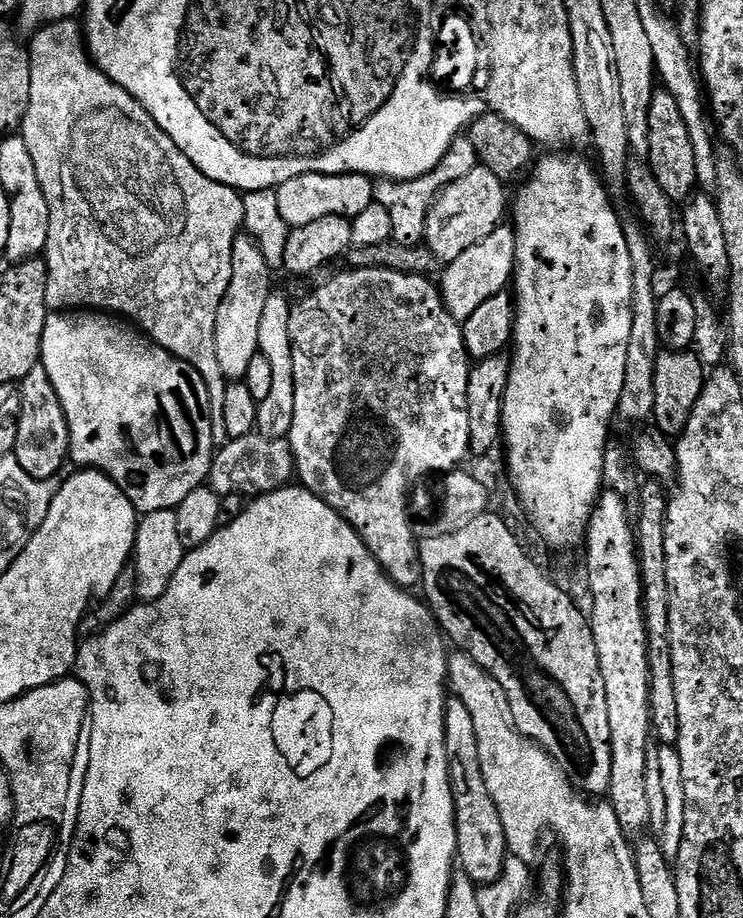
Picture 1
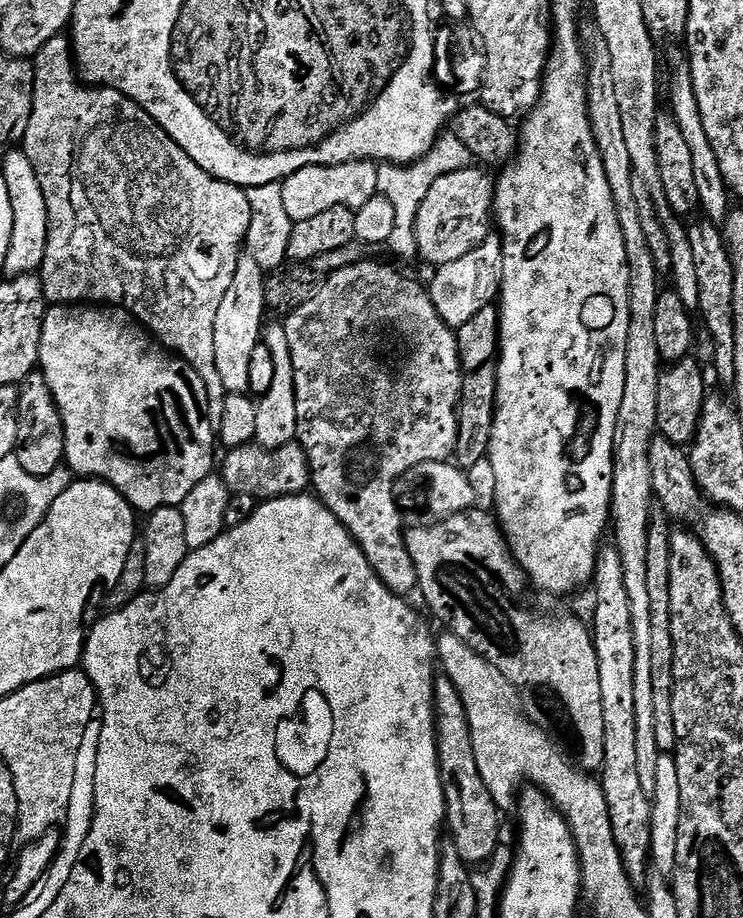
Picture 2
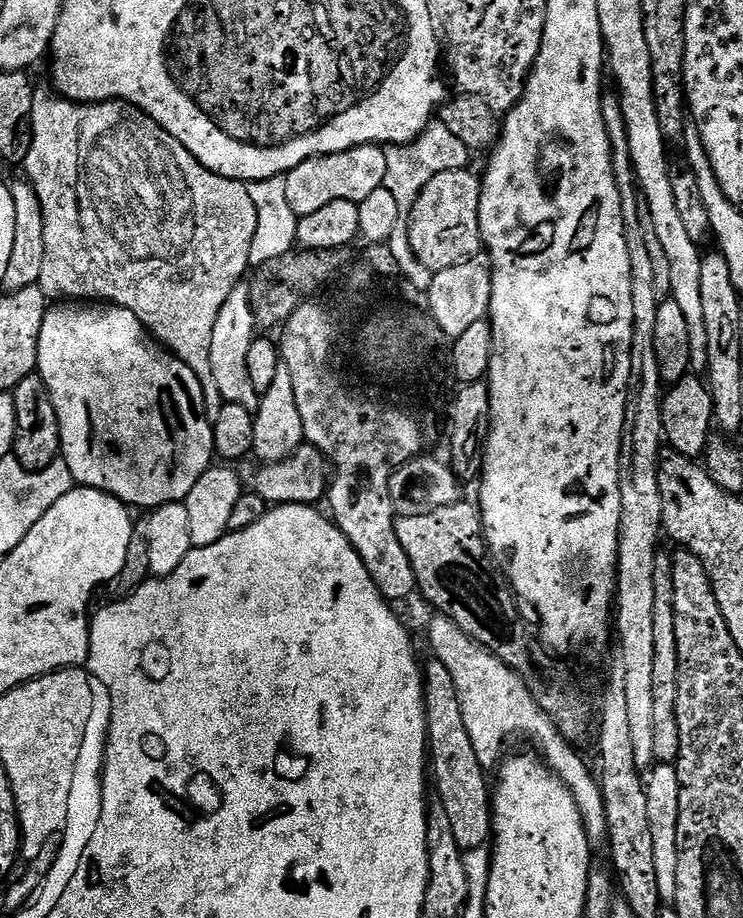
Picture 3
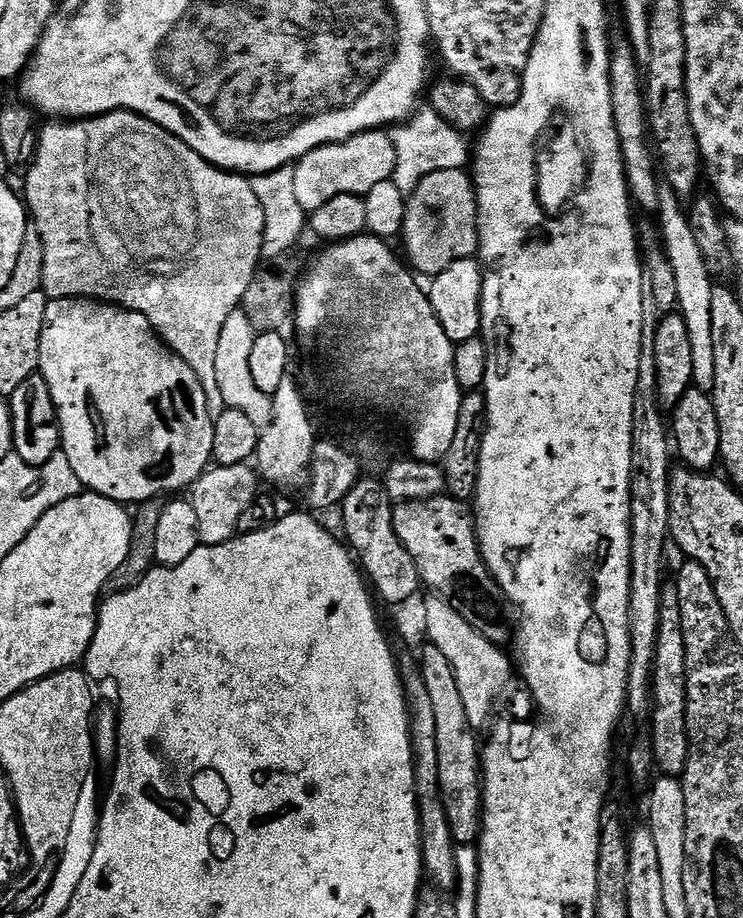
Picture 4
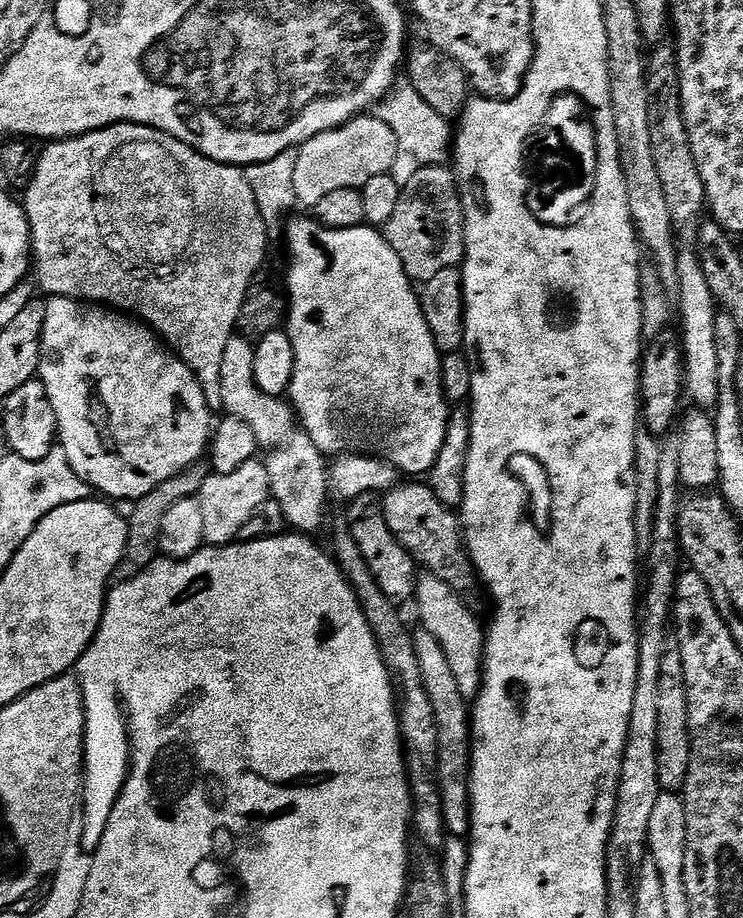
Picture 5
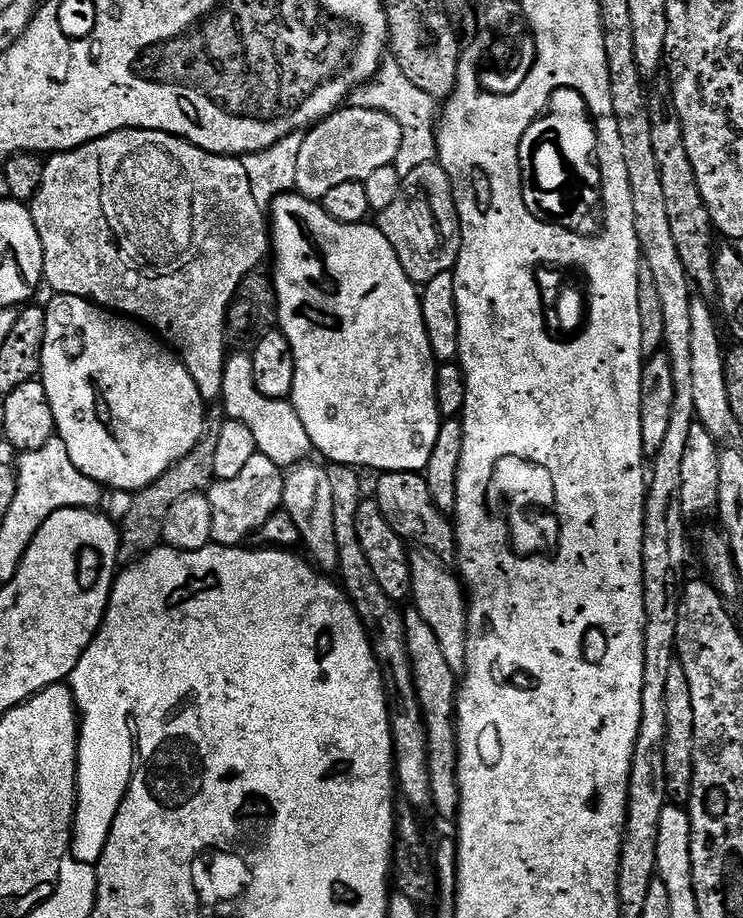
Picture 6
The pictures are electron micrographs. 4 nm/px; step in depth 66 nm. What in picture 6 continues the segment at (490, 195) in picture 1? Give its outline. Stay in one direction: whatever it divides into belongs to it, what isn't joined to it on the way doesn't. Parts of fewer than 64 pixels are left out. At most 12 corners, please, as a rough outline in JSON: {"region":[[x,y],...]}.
{"region":[[410,170],[378,227],[413,284],[452,272],[460,219],[446,170]]}

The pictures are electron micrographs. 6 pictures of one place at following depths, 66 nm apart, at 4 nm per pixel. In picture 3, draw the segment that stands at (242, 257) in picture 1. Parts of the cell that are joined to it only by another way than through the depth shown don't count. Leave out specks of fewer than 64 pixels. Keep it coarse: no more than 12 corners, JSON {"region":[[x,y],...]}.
{"region":[[241,282],[210,338],[210,370],[225,404],[255,413],[246,358],[257,339],[252,294]]}

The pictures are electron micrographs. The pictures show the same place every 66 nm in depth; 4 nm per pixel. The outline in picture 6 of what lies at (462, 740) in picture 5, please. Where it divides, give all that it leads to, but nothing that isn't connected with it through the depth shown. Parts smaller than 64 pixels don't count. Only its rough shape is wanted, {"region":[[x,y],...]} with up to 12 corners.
{"region":[[415,606],[403,609],[432,805],[460,815],[457,673]]}

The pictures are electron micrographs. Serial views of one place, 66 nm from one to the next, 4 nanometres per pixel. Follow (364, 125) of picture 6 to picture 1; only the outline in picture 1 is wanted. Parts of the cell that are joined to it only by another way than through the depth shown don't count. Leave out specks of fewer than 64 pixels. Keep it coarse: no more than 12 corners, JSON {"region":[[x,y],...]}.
{"region":[[307,172],[275,189],[289,229],[362,214],[373,181]]}

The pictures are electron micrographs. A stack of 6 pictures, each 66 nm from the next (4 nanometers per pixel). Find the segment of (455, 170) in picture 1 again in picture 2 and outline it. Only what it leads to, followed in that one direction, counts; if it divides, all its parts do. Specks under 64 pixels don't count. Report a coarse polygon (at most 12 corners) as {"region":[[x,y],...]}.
{"region":[[445,131],[420,160],[378,167],[378,193],[394,206],[386,245],[419,257],[416,219],[430,186],[473,163]]}

